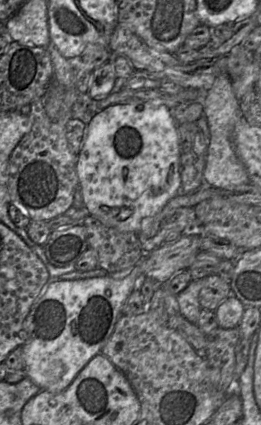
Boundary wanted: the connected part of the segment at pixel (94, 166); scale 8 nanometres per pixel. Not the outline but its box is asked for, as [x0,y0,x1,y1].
[76,101,181,234]

